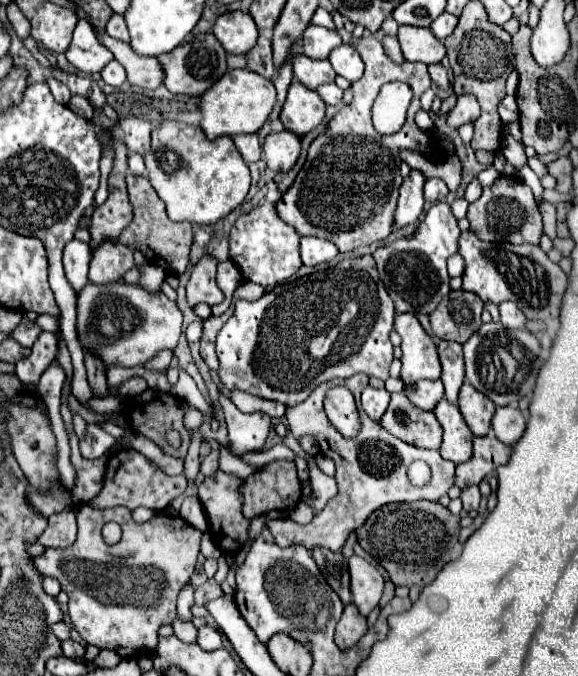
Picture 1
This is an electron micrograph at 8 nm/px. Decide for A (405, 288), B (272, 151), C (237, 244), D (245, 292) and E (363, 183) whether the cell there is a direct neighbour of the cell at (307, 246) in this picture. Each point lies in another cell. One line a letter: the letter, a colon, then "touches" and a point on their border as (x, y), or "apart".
A: apart
B: apart
C: touches (299, 250)
D: apart
E: touches (324, 239)

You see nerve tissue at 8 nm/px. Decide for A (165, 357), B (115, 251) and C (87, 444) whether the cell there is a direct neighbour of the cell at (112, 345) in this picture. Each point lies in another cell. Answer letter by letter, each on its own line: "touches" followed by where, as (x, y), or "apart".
A: touches (156, 354)
B: touches (104, 284)
C: apart

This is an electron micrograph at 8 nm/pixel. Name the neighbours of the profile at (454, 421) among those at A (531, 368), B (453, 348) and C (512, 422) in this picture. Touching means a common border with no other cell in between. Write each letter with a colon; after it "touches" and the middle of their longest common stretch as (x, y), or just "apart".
A: apart
B: touches (450, 401)
C: apart

